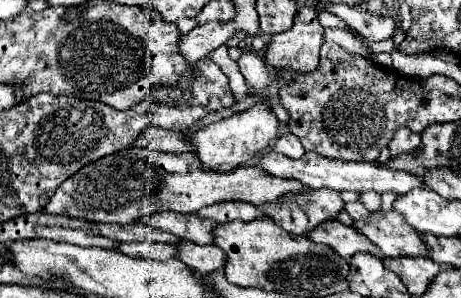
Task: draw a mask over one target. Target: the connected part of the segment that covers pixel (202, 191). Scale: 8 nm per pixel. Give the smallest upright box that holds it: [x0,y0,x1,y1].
[46,148,308,224]

